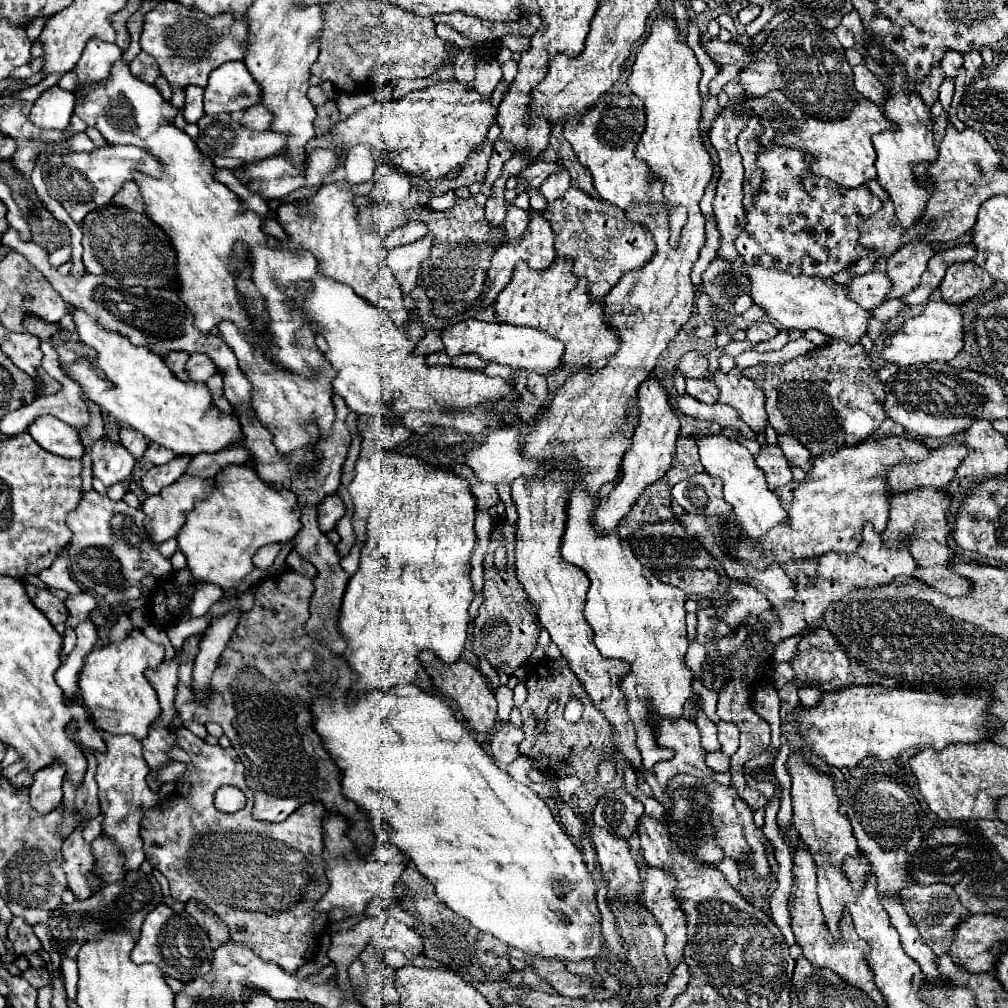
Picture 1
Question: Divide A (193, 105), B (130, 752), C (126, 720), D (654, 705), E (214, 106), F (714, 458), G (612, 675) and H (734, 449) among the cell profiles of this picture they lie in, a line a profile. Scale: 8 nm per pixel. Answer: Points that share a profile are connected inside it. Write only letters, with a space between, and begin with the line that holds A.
A
B
C
D
E
F H
G

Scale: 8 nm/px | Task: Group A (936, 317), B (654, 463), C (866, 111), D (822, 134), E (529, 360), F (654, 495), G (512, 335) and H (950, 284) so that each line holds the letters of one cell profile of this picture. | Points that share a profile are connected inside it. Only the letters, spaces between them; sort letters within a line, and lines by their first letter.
A
B
C D
E G
F
H

